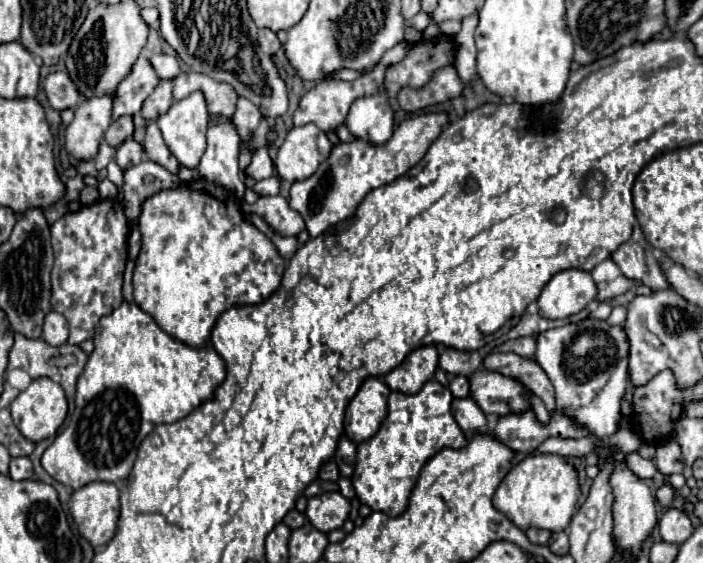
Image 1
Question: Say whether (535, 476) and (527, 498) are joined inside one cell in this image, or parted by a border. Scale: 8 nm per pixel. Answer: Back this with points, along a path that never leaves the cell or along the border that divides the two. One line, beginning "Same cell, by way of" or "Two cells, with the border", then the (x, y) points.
Same cell, by way of (535, 487)

